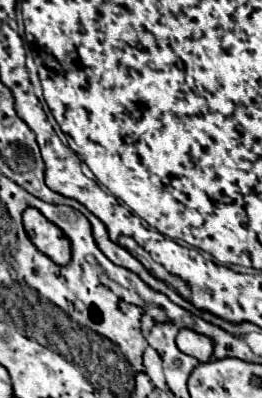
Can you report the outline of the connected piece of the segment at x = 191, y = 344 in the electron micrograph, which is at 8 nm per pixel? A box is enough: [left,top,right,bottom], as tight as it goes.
[177,328,213,362]

